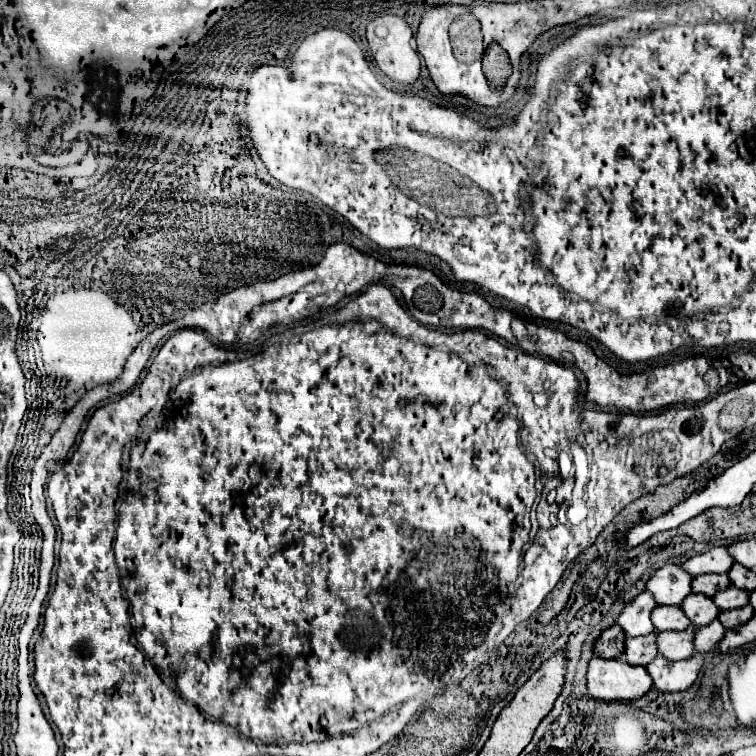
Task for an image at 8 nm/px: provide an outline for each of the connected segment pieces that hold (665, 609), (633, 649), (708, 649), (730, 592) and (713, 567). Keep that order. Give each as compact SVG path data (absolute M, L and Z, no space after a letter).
M658 605L656 611L652 611L652 623L656 631L682 631L690 627L690 621L686 619L684 611L674 605Z
M654 631L646 637L628 637L626 651L622 657L628 659L628 663L632 665L648 665L658 655L660 651L656 647L656 631Z
M718 619L708 627L696 627L696 651L698 653L714 653L718 643L722 641L726 629Z
M728 587L724 591L720 591L720 595L714 595L712 597L716 601L716 605L722 609L722 611L728 611L728 609L738 609L738 607L744 607L748 605L750 601L750 593L748 591L742 591L738 587Z
M712 547L706 553L694 555L684 563L684 571L696 575L704 573L728 573L730 567L734 565L734 557L728 553L726 547Z

